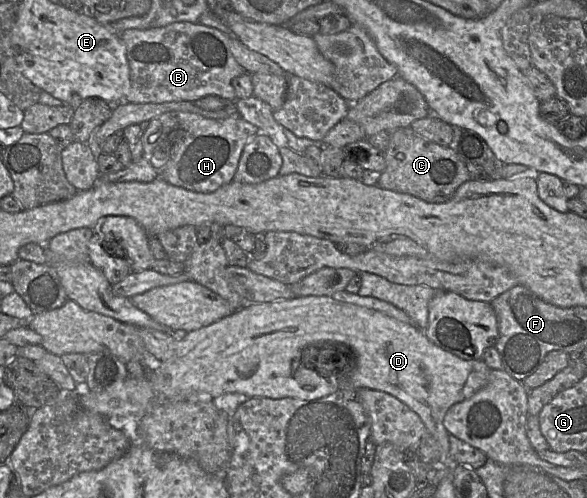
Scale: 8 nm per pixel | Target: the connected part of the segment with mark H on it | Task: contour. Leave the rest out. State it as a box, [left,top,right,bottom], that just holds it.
[143,112,260,193]

